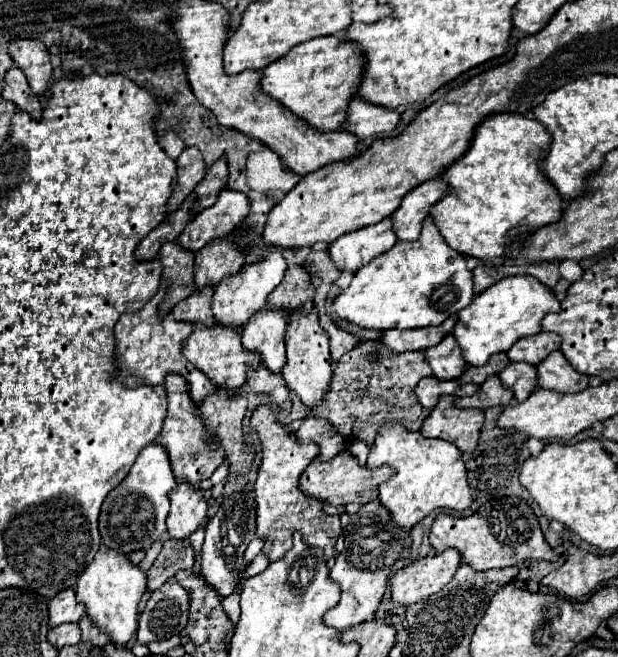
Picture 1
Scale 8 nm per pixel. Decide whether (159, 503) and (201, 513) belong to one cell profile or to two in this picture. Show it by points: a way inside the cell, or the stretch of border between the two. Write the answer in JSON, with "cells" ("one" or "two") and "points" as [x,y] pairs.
{"cells":"two","points":[[168,536],[166,518],[170,511],[169,493],[177,486],[178,482]]}

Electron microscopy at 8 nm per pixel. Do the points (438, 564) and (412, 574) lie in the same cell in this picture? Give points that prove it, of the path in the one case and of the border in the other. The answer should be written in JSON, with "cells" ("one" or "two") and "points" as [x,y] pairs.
{"cells":"one","points":[[425,574]]}

